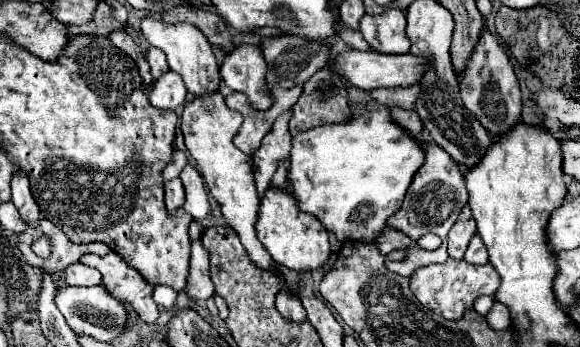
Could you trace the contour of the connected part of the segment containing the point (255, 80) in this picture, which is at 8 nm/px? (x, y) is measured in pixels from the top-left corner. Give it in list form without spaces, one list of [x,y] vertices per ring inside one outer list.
[[[237,44],[221,64],[221,78],[231,90],[245,92],[257,110],[267,110],[271,106],[269,90],[265,84],[265,60],[259,46]]]

